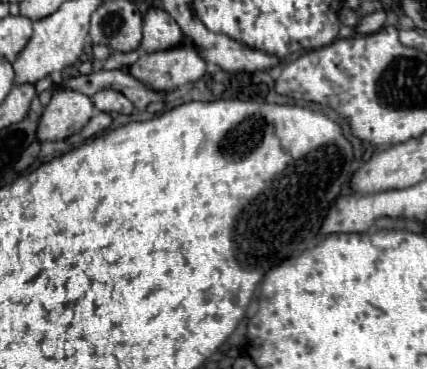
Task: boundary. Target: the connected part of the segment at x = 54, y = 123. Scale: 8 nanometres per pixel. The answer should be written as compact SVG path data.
M60 89L42 113L38 125L38 141L60 141L78 133L92 117L94 103L88 95L72 89Z

